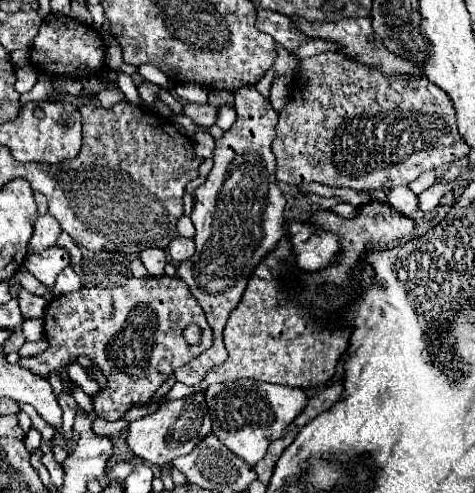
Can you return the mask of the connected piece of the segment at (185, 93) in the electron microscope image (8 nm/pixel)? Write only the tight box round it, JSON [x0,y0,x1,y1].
[176,84,208,104]

